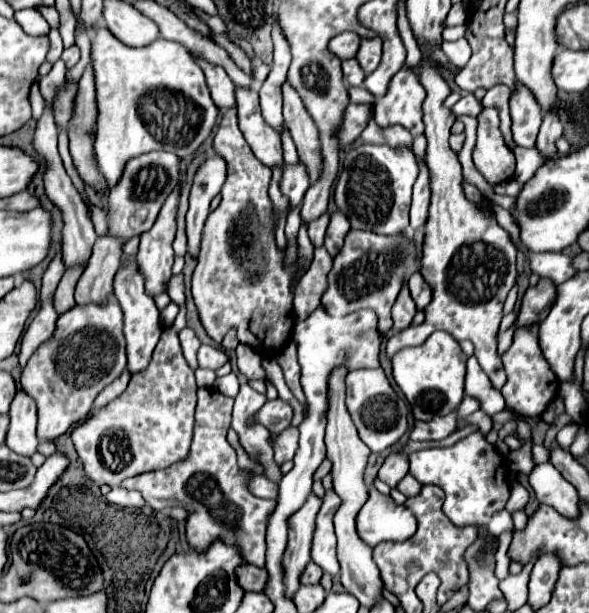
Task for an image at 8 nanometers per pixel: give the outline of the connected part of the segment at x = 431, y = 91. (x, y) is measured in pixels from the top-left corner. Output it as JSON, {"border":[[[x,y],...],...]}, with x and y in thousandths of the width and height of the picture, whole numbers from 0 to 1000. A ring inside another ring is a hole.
{"border":[[[730,101],[716,108],[713,134],[723,144],[720,202],[723,202],[723,268],[730,277],[730,346],[720,369],[716,437],[713,447],[733,470],[733,493],[720,502],[723,522],[713,532],[689,535],[655,558],[655,581],[666,584],[689,564],[713,564],[733,542],[754,538],[781,555],[798,555],[808,564],[808,584],[818,604],[832,613],[839,633],[852,633],[859,610],[842,577],[842,542],[852,522],[852,499],[859,480],[876,463],[876,405],[866,382],[842,362],[839,349],[825,349],[815,333],[798,330],[784,313],[784,271],[778,251],[761,238],[764,206],[771,186],[750,173],[764,153],[761,137],[750,131],[740,108]],[[812,395],[812,398],[801,398]]]}

